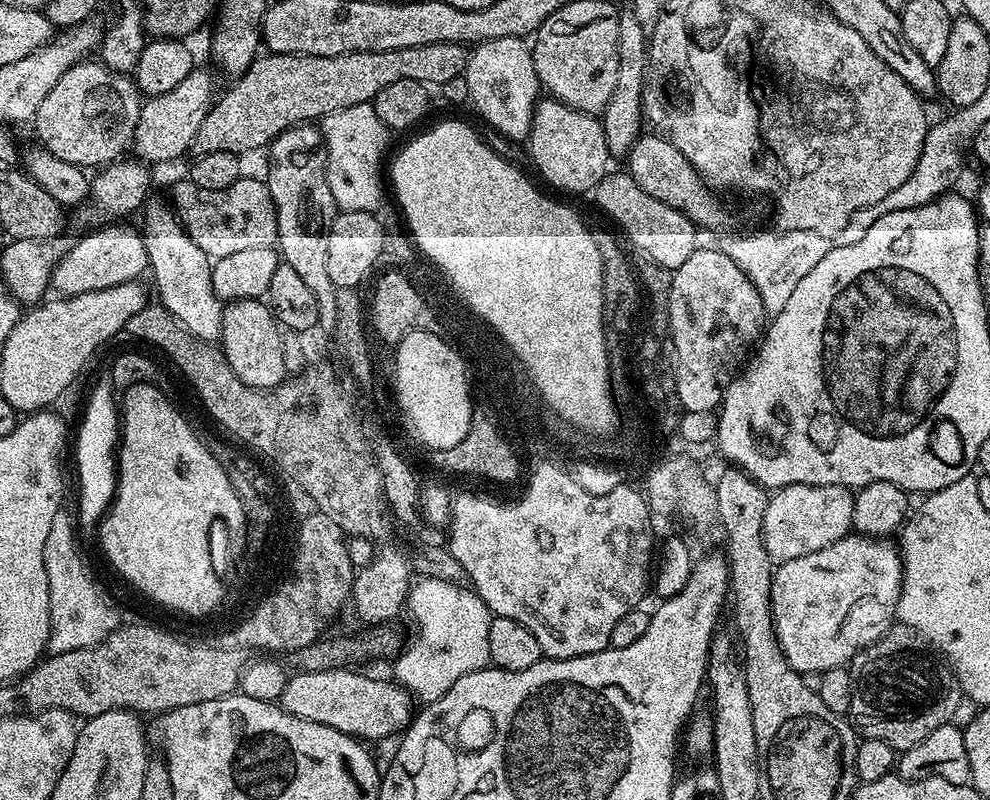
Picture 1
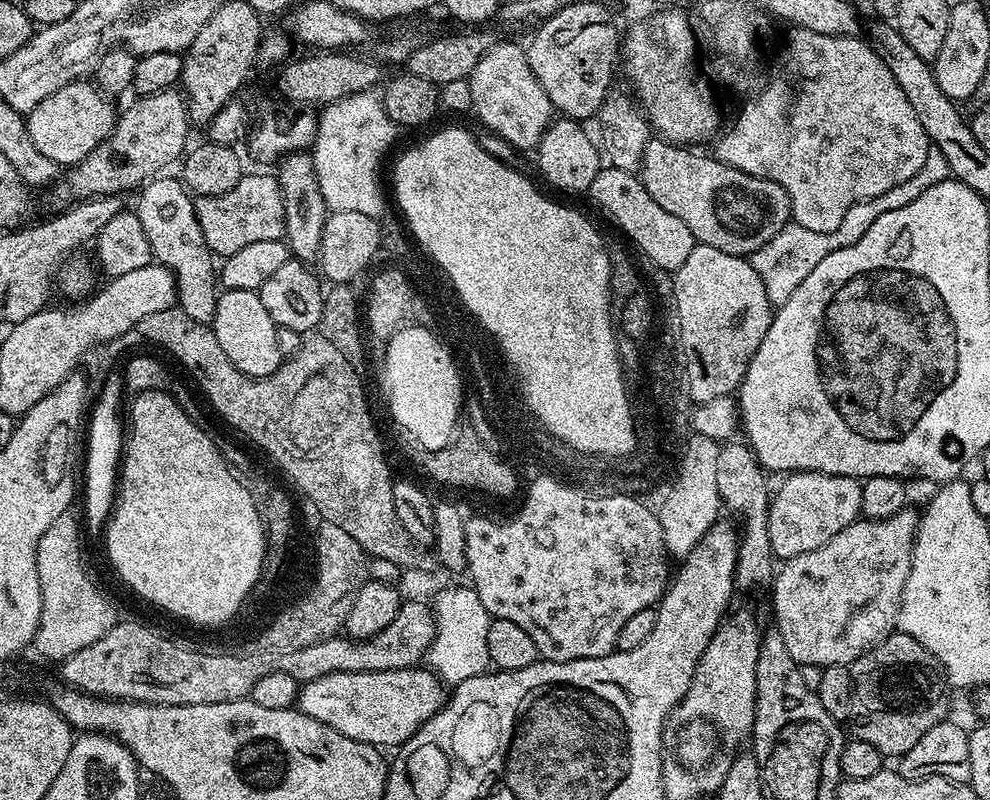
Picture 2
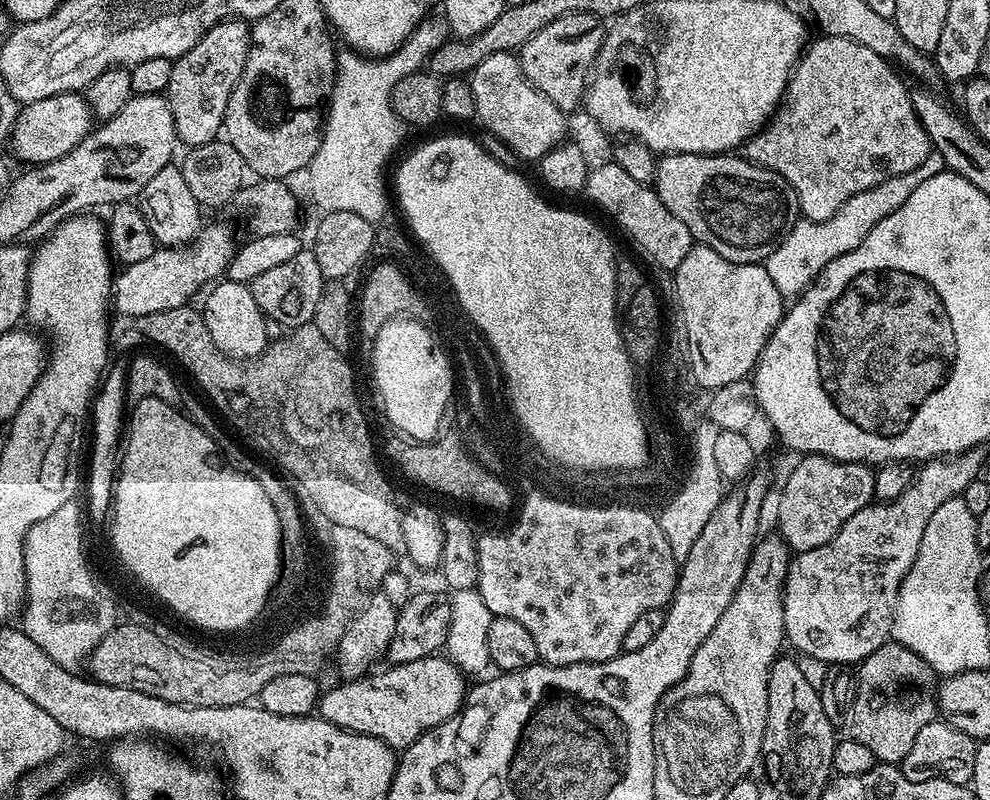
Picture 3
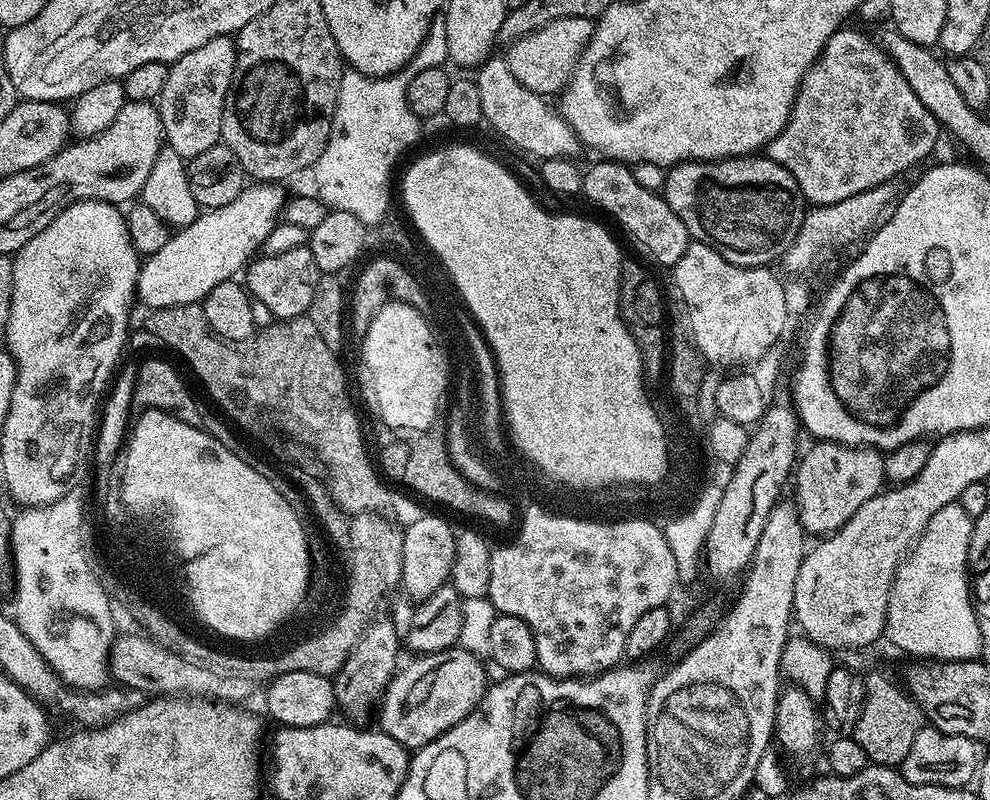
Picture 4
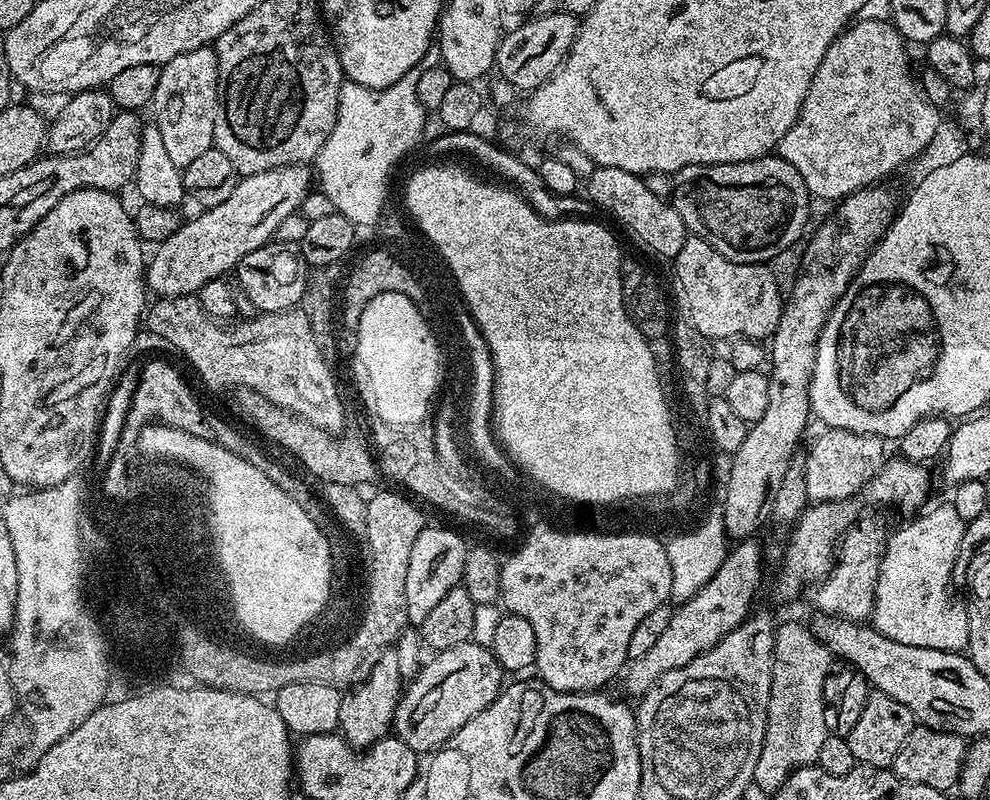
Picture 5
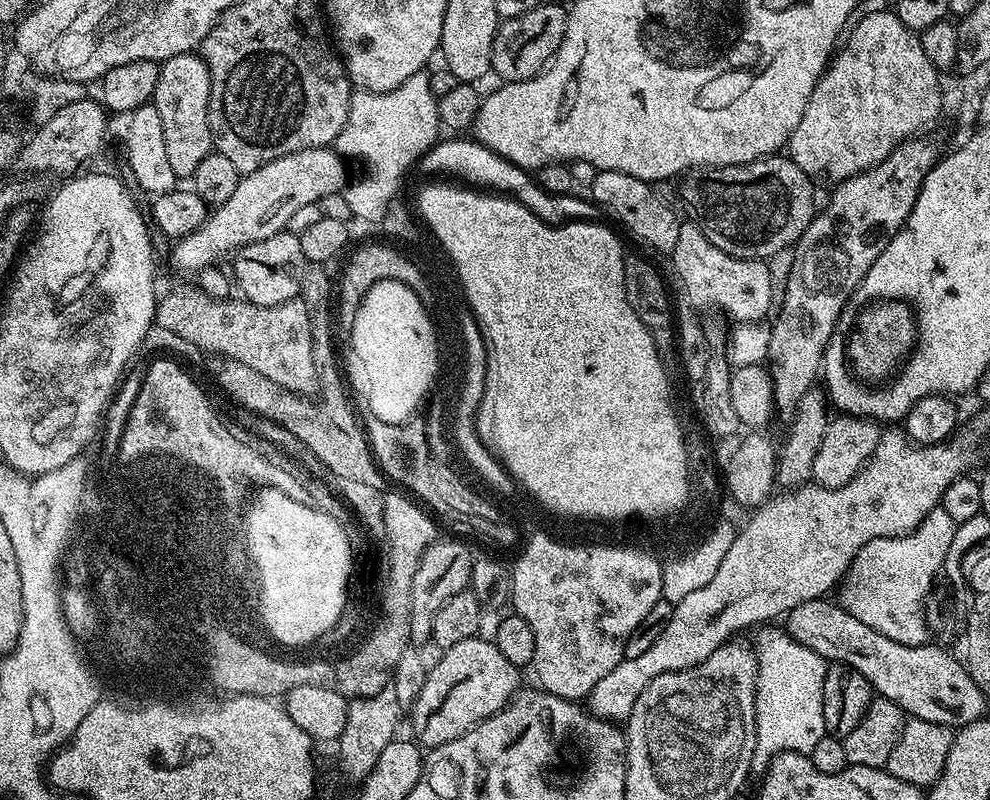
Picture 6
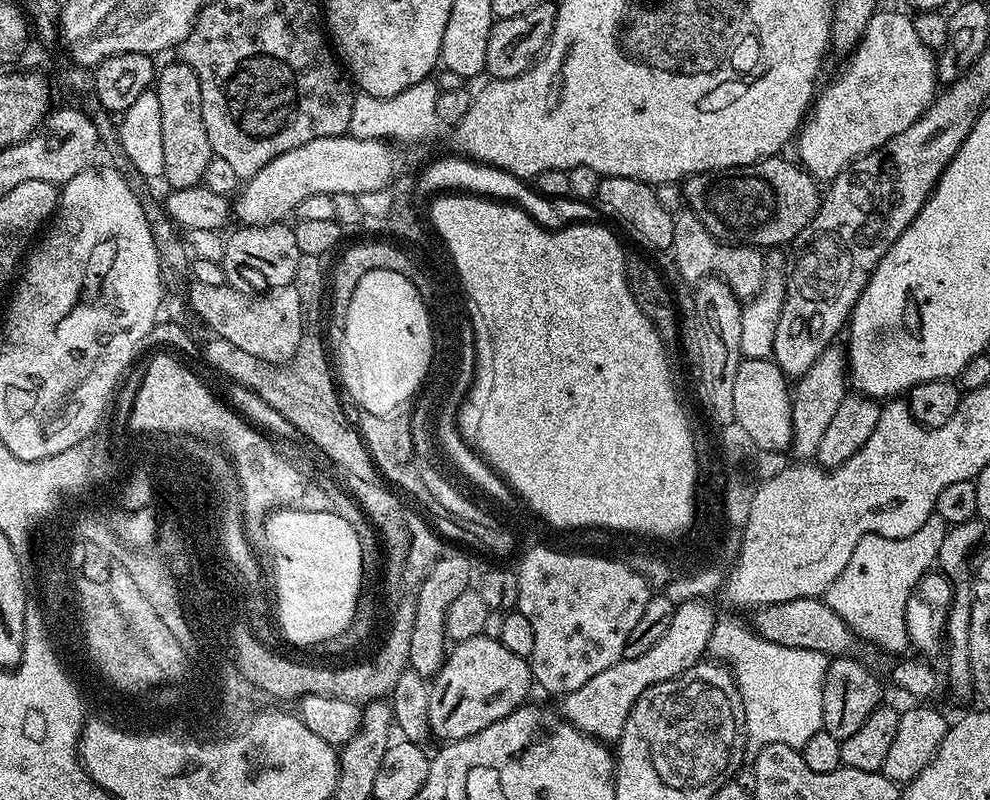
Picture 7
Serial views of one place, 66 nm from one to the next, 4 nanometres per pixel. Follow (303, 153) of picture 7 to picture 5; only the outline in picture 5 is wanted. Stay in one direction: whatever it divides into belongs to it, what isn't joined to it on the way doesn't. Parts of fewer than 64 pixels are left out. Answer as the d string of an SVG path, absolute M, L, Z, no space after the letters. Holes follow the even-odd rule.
M287 164L274 170L266 170L258 174L243 177L234 186L230 198L213 208L203 209L193 220L185 219L180 228L170 238L159 241L156 253L151 253L146 264L146 284L156 291L157 297L190 296L199 293L206 282L227 277L239 264L240 259L250 250L258 250L263 244L275 237L278 226L282 226L282 218L301 211L304 200L314 188L314 172L308 164Z

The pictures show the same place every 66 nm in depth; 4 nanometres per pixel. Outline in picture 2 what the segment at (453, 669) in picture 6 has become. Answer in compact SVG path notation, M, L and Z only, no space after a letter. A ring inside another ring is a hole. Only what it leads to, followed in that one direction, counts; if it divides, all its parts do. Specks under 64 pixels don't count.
M424 666L386 670L385 672L339 672L317 680L305 680L298 688L298 708L310 718L346 734L354 742L371 744L381 750L399 749L446 703L446 688L435 672Z

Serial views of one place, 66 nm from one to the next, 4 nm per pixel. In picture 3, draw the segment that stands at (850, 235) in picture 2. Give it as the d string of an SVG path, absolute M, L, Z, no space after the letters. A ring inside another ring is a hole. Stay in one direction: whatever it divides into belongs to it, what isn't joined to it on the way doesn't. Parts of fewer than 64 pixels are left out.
M929 160L916 167L910 174L896 175L878 186L871 187L870 190L854 194L830 219L797 219L795 226L788 231L764 264L780 294L788 298L798 296L834 258L856 249L878 222L904 205L917 186L939 170L939 163Z

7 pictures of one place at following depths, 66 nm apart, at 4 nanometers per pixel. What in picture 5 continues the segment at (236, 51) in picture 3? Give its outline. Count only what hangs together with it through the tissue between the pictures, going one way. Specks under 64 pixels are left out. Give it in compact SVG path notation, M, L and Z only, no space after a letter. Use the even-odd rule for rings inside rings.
M205 46L178 54L160 68L158 90L154 90L150 112L156 115L153 116L154 123L162 133L162 143L166 145L168 157L176 168L182 170L190 166L194 158L214 147L214 114L218 114L219 89L220 75L215 47Z

